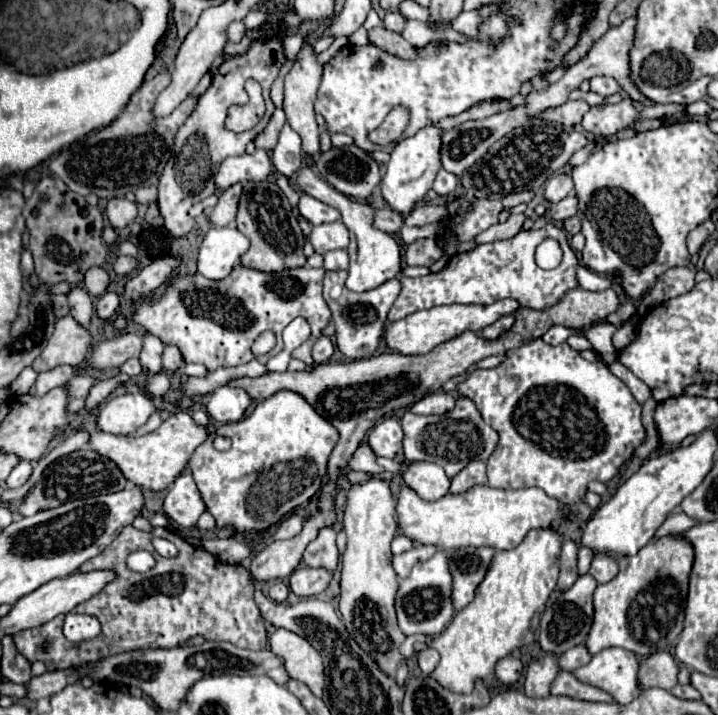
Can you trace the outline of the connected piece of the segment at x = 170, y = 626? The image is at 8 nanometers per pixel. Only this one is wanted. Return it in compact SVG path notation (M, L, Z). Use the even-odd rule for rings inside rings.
M125 526L123 532L99 556L81 566L83 572L95 568L111 568L117 572L117 578L101 594L79 604L75 612L95 616L101 624L101 634L93 640L69 642L63 636L65 616L59 614L43 626L13 634L17 650L29 662L41 660L47 666L47 672L67 670L89 666L91 662L99 662L99 658L129 650L173 648L189 642L195 636L205 640L225 640L249 650L267 648L269 636L261 610L253 598L255 580L251 578L251 572L241 564L219 562L207 550L185 542L167 528L155 528L151 534L147 534L135 530L133 526ZM153 536L171 540L179 554L175 558L159 556L151 544ZM135 550L149 550L155 556L157 566L145 574L131 572L127 568L127 556Z

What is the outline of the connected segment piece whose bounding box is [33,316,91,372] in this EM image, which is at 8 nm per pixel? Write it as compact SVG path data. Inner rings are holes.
M71 316L59 318L55 324L55 332L49 338L49 344L45 346L43 354L33 362L33 368L37 372L45 372L61 364L79 366L85 362L89 348L91 348L89 330L85 326L79 326L79 322L75 322L75 318Z

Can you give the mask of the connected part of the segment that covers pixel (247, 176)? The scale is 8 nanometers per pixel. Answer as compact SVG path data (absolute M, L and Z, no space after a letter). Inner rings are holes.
M255 150L253 154L243 154L243 156L231 156L227 158L219 172L217 172L217 186L227 188L237 182L263 182L271 172L271 160L265 150Z

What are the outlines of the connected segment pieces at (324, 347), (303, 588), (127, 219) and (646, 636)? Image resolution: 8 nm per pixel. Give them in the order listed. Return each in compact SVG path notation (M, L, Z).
M321 336L321 338L315 342L311 354L313 354L315 364L323 364L323 362L327 362L327 360L331 358L331 354L333 354L333 344L331 344L331 340L329 340L327 336Z
M297 568L289 578L289 588L297 598L309 598L323 592L331 582L331 574L321 568Z
M111 198L107 204L107 218L113 228L123 230L127 228L137 216L137 204L129 202L127 198Z
M667 536L659 542L649 542L635 556L621 558L619 574L611 582L599 584L593 594L595 616L585 640L591 656L609 646L621 646L637 656L647 658L655 654L655 650L667 650L671 646L671 628L675 644L683 630L691 564L693 548L679 536Z

